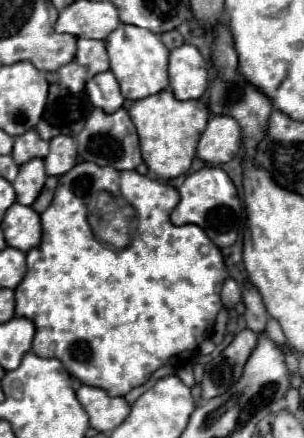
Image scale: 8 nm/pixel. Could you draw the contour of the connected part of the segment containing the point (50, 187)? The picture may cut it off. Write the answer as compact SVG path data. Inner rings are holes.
M49 178L49 180L45 182L45 188L41 190L39 198L31 204L31 208L33 208L37 214L41 214L41 212L51 204L53 194L55 194L55 186L57 186L57 178Z

